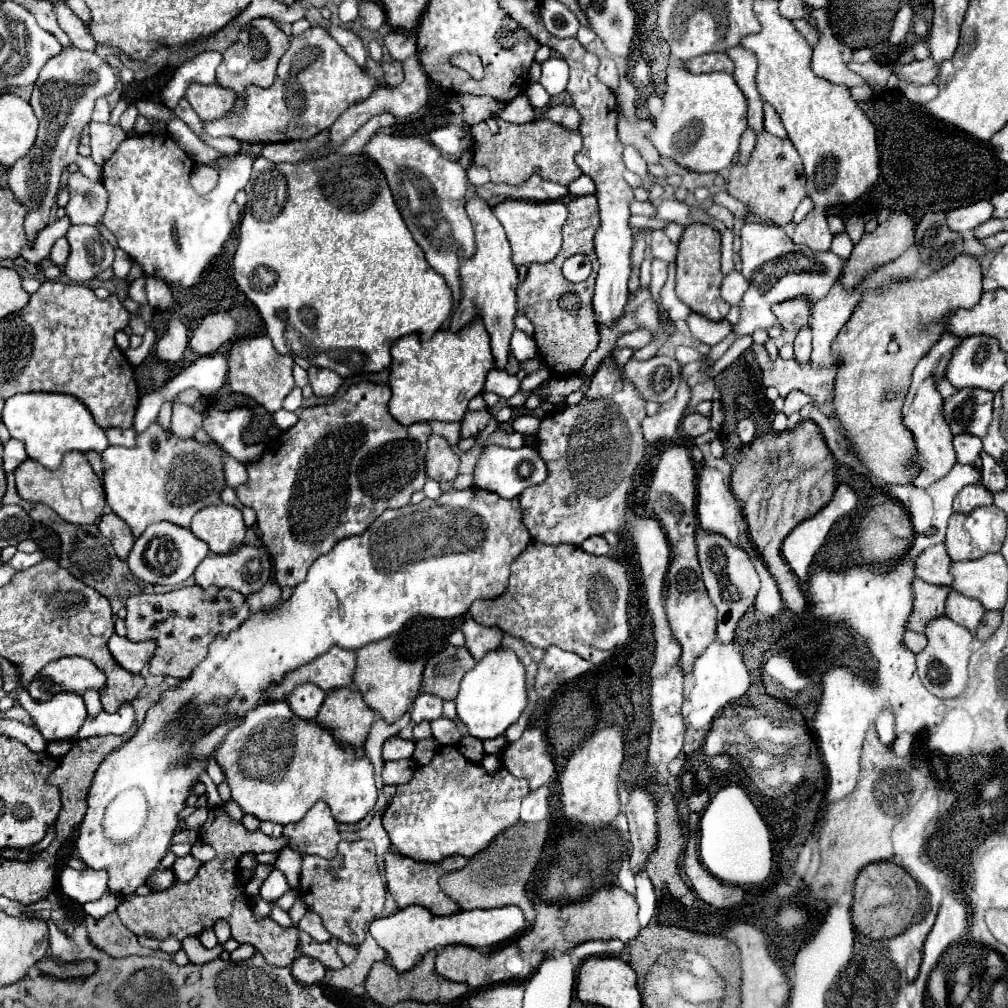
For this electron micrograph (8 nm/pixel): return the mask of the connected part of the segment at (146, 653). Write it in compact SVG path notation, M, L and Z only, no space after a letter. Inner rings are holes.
M118 635L110 637L108 649L110 649L112 657L124 669L128 669L132 673L140 673L148 665L148 661L152 659L152 653L154 653L152 641L134 643L134 641L128 641L126 637L118 637Z

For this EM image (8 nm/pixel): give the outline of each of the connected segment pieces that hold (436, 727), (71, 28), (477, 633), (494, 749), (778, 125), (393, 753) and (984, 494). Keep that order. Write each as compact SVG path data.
M446 717L432 721L432 733L440 745L458 745L458 741L462 737L462 731L456 727L456 723Z
M66 1L54 3L54 11L56 11L56 15L58 15L60 27L68 33L71 44L74 45L74 47L78 47L78 49L83 51L95 50L96 41L94 41L94 37L86 31L82 19L80 19L78 15L74 15L74 13L68 9Z
M466 617L466 621L462 623L460 629L466 635L466 647L476 661L480 661L486 653L496 651L502 643L502 635L504 635L498 627L478 625L476 621L472 621L472 617Z
M504 735L494 737L494 739L486 739L486 741L484 741L484 751L486 751L486 753L498 755L498 753L502 753L504 747L506 747L506 737L504 737Z
M764 103L764 129L776 137L786 139L786 131L782 127L782 121L780 121L778 113L772 109L772 105L768 105L768 103Z
M392 737L384 743L382 757L384 761L400 761L400 759L412 759L414 753L414 741L406 741L400 737Z
M968 485L964 491L960 491L954 499L954 511L968 515L972 509L992 505L992 493L984 489L982 485Z

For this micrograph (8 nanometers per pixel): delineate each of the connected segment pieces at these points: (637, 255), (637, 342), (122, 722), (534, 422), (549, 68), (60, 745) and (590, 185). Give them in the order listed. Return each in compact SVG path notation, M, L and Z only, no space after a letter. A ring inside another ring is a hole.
M644 233L636 235L636 243L632 247L632 267L640 267L644 261L644 249L646 249L646 241L644 241Z
M640 327L640 329L632 331L632 333L622 335L622 337L618 339L618 347L634 347L634 349L640 349L648 345L651 339L652 335L650 335L644 327Z
M124 703L116 713L102 711L98 717L88 717L82 725L78 739L84 737L102 737L102 735L124 735L134 723L134 715L130 711L130 705Z
M518 415L514 421L512 421L512 427L514 431L522 433L522 435L536 435L538 433L538 427L540 427L540 417L534 417L534 415Z
M550 57L542 63L542 79L540 83L550 95L560 95L566 91L568 83L568 63L558 57Z
M56 741L56 743L48 743L48 747L46 747L46 751L54 759L60 759L62 755L66 755L68 749L72 749L72 741Z
M584 174L569 185L569 195L573 197L592 195L595 191L596 188L593 180Z

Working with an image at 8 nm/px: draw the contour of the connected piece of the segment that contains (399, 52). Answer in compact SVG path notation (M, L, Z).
M392 31L390 35L386 35L384 41L386 41L386 47L388 47L390 55L394 57L394 61L402 63L416 53L416 39L414 39L412 33Z

